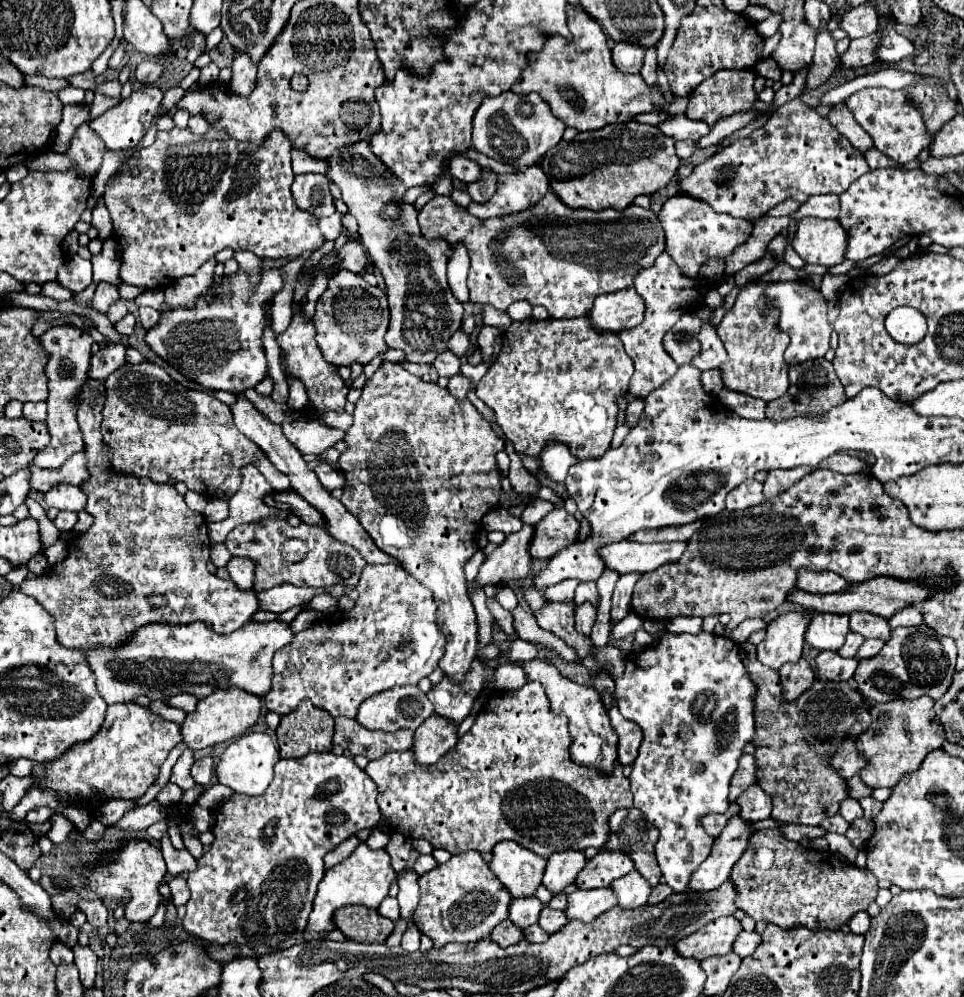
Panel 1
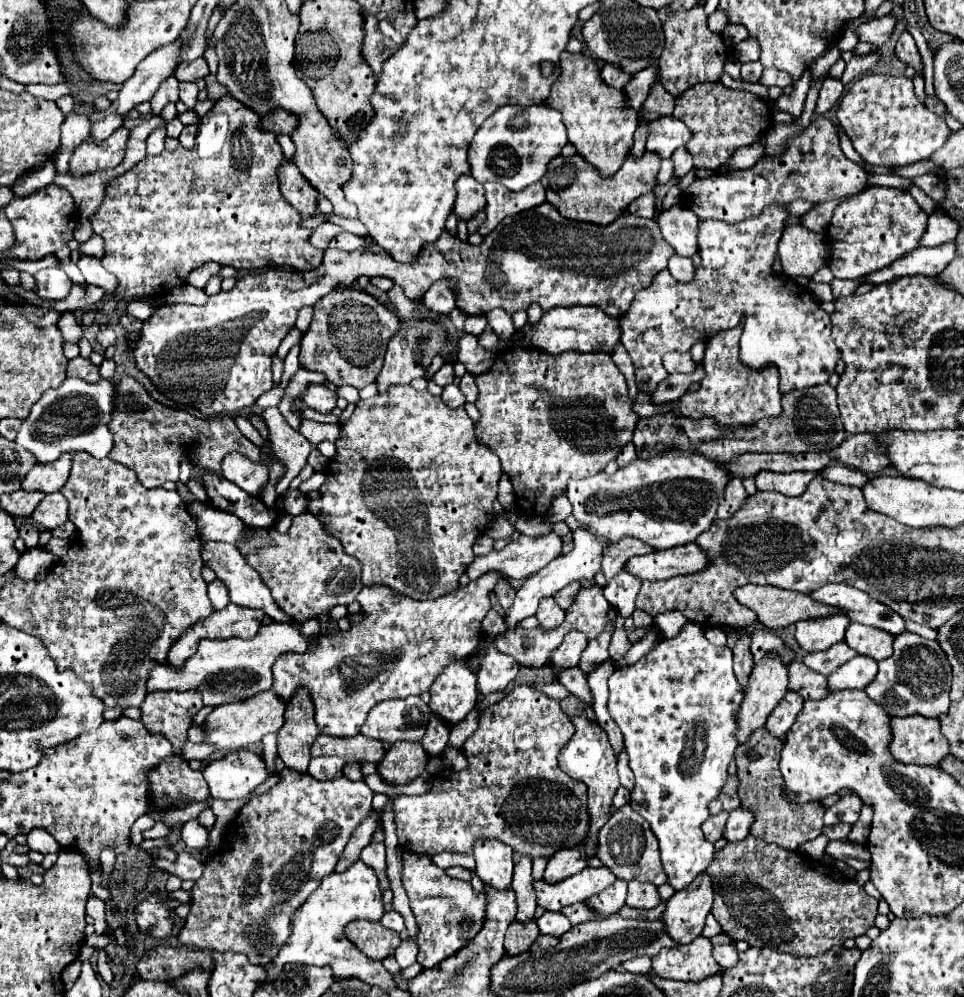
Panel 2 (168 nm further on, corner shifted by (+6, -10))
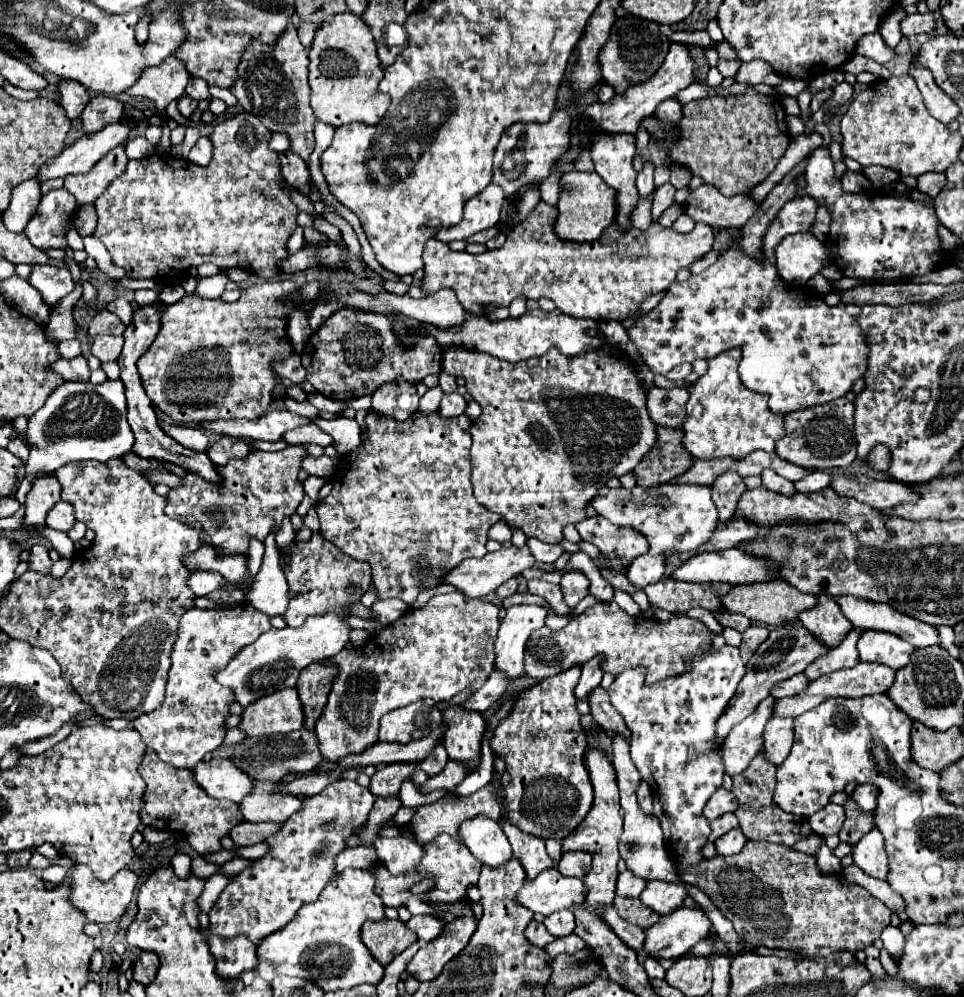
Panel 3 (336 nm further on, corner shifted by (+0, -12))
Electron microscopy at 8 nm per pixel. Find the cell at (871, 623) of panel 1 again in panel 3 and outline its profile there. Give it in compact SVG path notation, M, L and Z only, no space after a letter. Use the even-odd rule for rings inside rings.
M866 631L858 641L860 661L882 663L892 669L906 667L910 663L910 655L914 653L914 649L914 645L884 631Z

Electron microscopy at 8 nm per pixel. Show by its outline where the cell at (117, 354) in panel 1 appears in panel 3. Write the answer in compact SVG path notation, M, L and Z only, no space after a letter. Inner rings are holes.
M84 357L74 359L58 359L50 365L54 373L58 373L64 381L88 381L90 379L90 367Z

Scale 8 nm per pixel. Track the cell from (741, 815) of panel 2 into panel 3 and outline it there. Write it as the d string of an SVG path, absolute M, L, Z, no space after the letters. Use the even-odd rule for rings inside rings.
M734 829L730 833L726 833L722 839L718 839L714 845L716 845L716 853L718 855L734 855L734 853L740 853L740 849L744 847L748 839L744 837L744 833L740 829Z

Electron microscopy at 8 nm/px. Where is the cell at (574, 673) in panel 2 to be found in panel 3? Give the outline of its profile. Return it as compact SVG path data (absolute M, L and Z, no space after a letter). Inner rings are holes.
M602 687L594 689L594 693L590 695L590 701L588 701L590 709L592 709L592 717L596 721L596 725L606 731L610 737L612 735L622 735L626 741L630 741L630 731L622 719L622 715L610 705L610 699L608 699L608 691L604 691Z

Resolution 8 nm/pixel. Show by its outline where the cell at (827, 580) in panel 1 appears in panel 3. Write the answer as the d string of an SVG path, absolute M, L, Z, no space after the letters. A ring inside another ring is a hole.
M838 597L838 605L854 627L894 633L918 649L940 645L940 637L934 625L906 617L904 613L898 613L890 605L874 605L872 601L856 601L856 597Z

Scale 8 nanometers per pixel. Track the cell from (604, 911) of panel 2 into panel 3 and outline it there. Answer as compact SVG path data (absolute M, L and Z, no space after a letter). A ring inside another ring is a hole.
M626 869L626 871L620 873L620 877L618 877L616 895L622 895L622 897L638 897L638 895L644 891L644 887L646 887L646 881Z

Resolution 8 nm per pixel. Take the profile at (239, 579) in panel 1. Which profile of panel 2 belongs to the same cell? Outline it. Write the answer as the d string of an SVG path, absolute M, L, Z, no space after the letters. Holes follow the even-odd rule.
M208 541L202 545L202 555L204 555L204 565L210 567L216 577L228 587L228 597L230 597L230 603L236 603L240 607L249 607L261 609L266 615L272 618L274 621L290 623L290 625L298 625L300 627L300 633L302 635L318 635L320 633L320 623L316 619L306 619L306 621L294 621L291 619L280 607L274 602L270 589L262 583L260 575L256 575L256 569L252 569L244 557L240 555L240 551L230 545L230 543L218 543L218 541Z

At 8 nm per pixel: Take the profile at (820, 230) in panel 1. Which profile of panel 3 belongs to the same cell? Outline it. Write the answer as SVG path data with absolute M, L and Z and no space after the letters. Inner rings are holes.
M794 233L776 245L774 257L778 277L792 287L804 287L812 275L820 273L826 247L812 233Z

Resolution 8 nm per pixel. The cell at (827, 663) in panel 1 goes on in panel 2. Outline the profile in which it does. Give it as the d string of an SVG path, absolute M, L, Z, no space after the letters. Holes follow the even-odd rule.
M796 661L788 665L788 689L800 693L804 699L824 699L830 695L828 677Z

